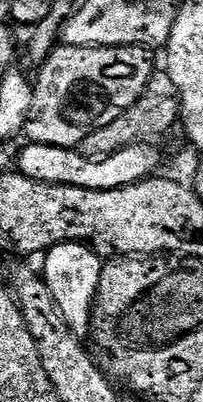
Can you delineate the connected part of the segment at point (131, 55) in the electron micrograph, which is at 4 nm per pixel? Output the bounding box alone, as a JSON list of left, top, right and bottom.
[23,44,154,149]

